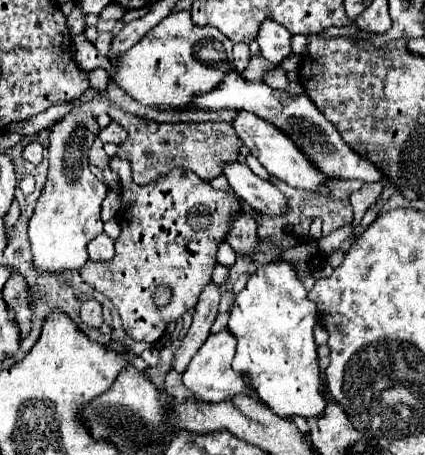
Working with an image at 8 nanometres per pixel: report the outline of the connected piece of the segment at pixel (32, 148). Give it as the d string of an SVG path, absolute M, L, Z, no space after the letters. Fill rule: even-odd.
M32 141L32 143L28 143L26 147L24 147L24 159L26 161L30 161L32 165L40 165L40 161L42 161L42 147L40 147L40 143L38 141Z

